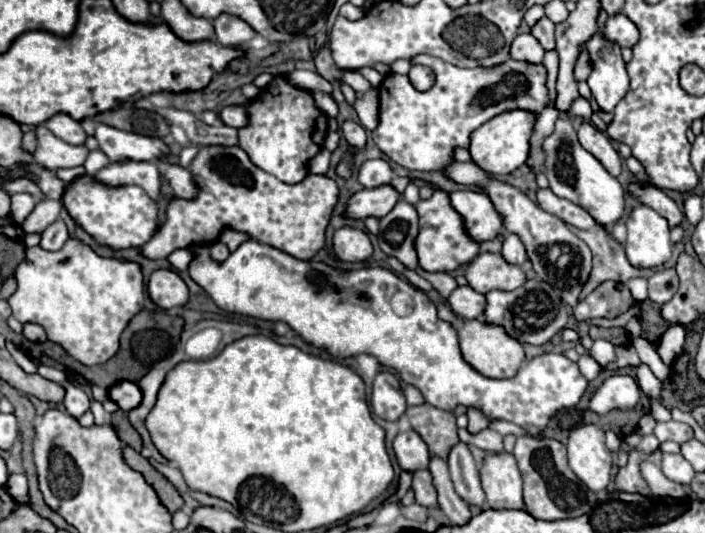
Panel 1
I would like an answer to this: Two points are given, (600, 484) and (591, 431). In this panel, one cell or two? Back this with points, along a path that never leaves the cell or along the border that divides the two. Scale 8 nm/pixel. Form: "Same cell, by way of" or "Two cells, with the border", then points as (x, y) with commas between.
Same cell, by way of (591, 458)

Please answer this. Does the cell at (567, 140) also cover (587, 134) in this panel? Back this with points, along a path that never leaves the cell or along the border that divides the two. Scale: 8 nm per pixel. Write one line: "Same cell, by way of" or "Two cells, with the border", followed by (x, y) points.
Two cells, with the border (577, 126), (576, 131), (579, 144), (589, 154), (595, 156), (611, 176), (620, 178)

